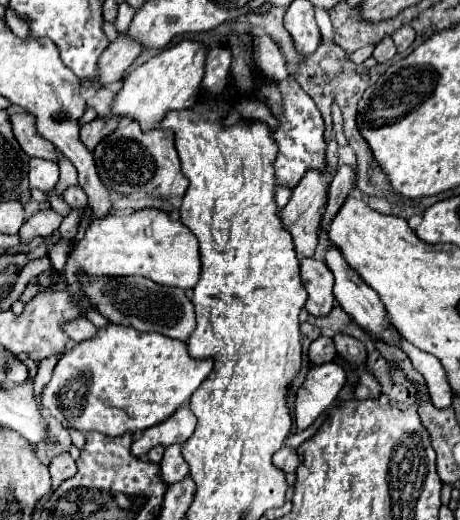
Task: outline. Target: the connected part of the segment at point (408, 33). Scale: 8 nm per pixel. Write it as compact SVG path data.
M407 24L407 26L399 28L391 38L393 38L395 46L397 46L397 52L401 54L401 52L405 52L405 50L413 44L413 40L415 40L415 30Z

